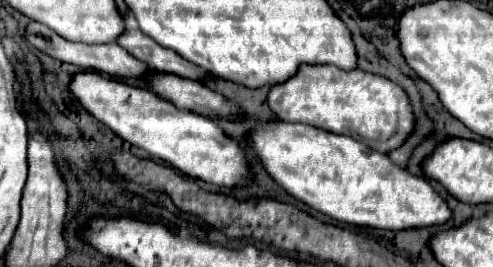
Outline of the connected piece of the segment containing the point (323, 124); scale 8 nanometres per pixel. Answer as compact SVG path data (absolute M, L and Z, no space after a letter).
M299 65L297 73L267 93L271 111L291 123L307 123L331 133L361 139L371 149L387 153L413 131L413 113L407 95L389 79L359 69L343 71L335 65Z

